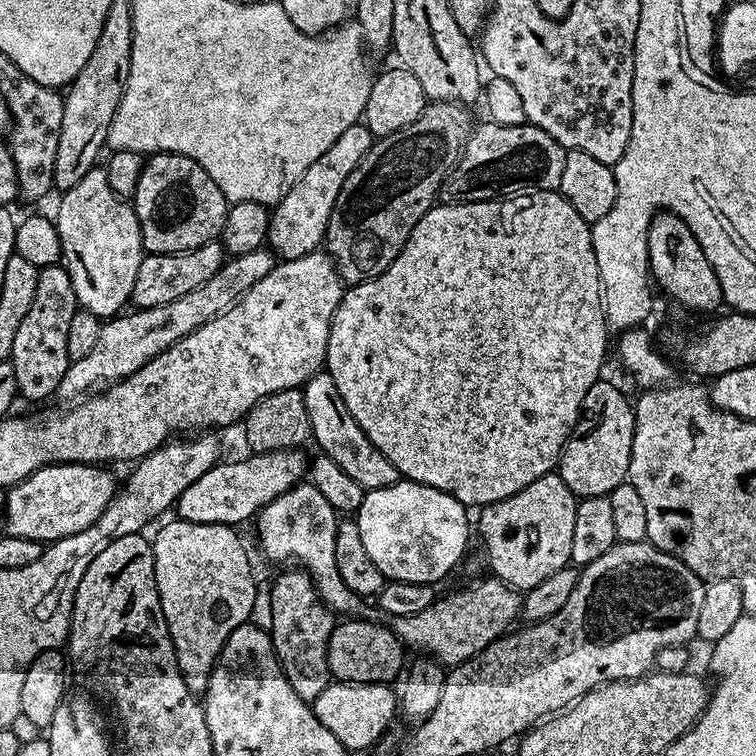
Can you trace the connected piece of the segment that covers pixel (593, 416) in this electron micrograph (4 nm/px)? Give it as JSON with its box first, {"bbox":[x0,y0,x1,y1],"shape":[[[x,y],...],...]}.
{"bbox":[558,378,636,498],"shape":[[[601,378],[590,386],[590,390],[586,390],[582,412],[560,452],[558,475],[578,498],[606,496],[614,490],[614,486],[627,481],[636,409],[633,401],[624,397],[618,385]]]}

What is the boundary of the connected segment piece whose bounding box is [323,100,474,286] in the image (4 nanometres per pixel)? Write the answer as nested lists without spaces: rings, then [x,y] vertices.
[[[446,100],[425,103],[424,113],[410,122],[406,130],[379,137],[364,155],[362,162],[354,166],[334,202],[334,211],[330,214],[323,242],[328,257],[332,259],[332,265],[336,267],[336,272],[345,285],[351,286],[374,279],[382,274],[382,270],[386,270],[386,266],[390,266],[390,262],[394,262],[394,258],[398,258],[416,223],[437,203],[444,179],[460,161],[464,143],[474,127],[474,119],[468,112],[471,111],[465,105],[449,104]]]

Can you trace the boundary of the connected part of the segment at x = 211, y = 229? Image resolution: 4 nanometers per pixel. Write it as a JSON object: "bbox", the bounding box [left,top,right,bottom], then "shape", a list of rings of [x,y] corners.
{"bbox":[130,152,230,254],"shape":[[[157,152],[145,159],[130,203],[136,209],[145,253],[183,254],[219,237],[230,202],[194,158]]]}

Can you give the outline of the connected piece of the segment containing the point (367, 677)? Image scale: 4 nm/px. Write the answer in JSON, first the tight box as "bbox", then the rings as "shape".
{"bbox":[328,618,406,684],"shape":[[[348,618],[345,620],[348,620],[345,622],[345,624],[337,623],[335,627],[333,627],[332,630],[332,637],[330,638],[330,642],[328,643],[328,665],[330,666],[330,670],[332,671],[333,677],[337,681],[340,682],[351,682],[354,684],[386,684],[392,681],[395,681],[396,679],[405,671],[406,668],[406,659],[404,660],[404,655],[406,655],[406,649],[403,644],[400,643],[400,640],[398,637],[395,636],[395,634],[392,632],[391,627],[385,626],[384,628],[380,624],[371,624],[368,620],[352,620],[356,618]]]}

